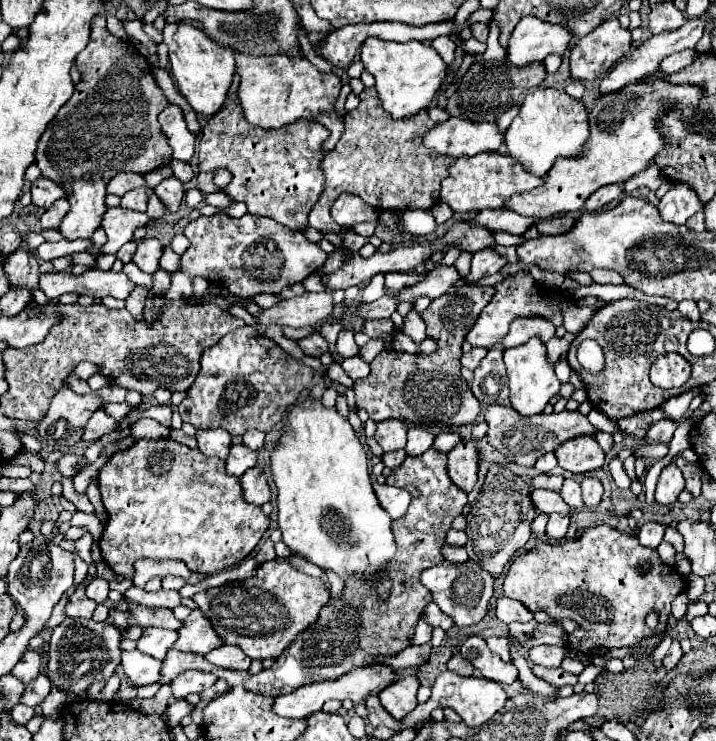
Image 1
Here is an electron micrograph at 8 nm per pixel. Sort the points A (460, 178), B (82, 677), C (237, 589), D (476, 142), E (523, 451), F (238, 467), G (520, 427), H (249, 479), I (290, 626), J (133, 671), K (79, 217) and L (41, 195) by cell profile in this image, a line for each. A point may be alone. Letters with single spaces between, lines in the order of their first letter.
A
B
C I
D
E G
F
H
J
K
L

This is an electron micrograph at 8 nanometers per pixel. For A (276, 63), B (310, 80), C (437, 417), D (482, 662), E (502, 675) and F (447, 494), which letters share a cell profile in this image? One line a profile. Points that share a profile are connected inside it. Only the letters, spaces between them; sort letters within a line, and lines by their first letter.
A B
C
D E
F

